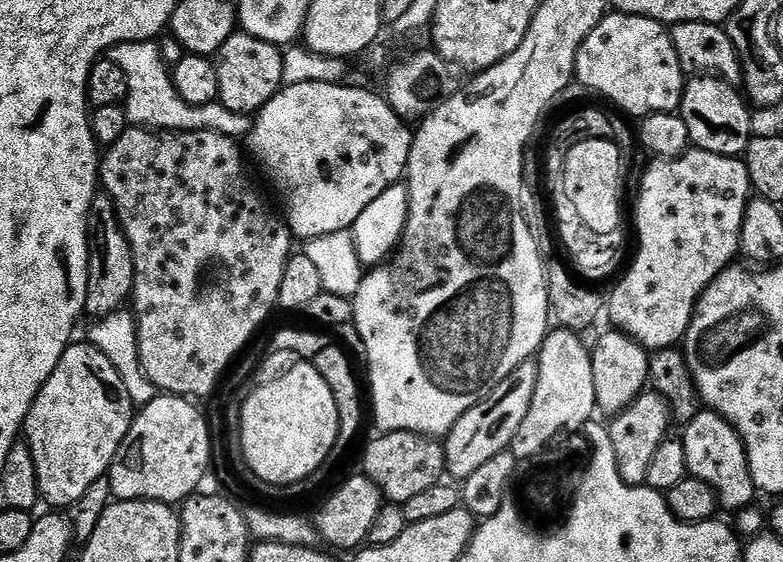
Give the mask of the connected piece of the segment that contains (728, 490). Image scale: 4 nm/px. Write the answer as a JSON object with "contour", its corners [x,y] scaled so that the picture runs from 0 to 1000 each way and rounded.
{"contour":[[[894,730],[872,769],[879,843],[902,858],[902,865],[912,872],[916,899],[921,906],[931,904],[931,913],[939,915],[945,906],[957,902],[964,891],[960,888],[968,883],[968,870],[960,856],[950,790],[932,749],[923,747],[916,733]]]}

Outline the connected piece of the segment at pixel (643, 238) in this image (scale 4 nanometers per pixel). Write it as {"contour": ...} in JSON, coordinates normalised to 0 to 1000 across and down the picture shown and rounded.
{"contour":[[[884,260],[870,278],[862,278],[860,285],[838,281],[831,286],[834,292],[822,306],[822,315],[817,320],[817,358],[812,363],[812,427],[817,436],[812,441],[812,457],[807,463],[807,472],[802,477],[802,486],[797,493],[791,493],[792,507],[782,520],[782,536],[778,532],[774,541],[774,562],[783,569],[785,582],[803,598],[806,605],[814,605],[821,619],[829,623],[842,623],[845,619],[862,619],[874,603],[879,591],[879,582],[884,571],[884,560],[889,555],[889,536],[894,532],[907,509],[917,486],[925,482],[936,468],[935,463],[945,448],[945,418],[948,416],[948,395],[955,372],[955,358],[962,347],[960,326],[955,295],[949,283],[939,278],[923,278],[922,274],[907,274],[902,267]]]}

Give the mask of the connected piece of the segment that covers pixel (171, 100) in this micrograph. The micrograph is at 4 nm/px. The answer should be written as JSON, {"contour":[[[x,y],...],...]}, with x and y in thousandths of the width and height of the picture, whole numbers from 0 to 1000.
{"contour":[[[198,77],[153,78],[149,85],[142,87],[140,105],[151,117],[156,117],[156,125],[161,132],[163,148],[161,198],[163,212],[170,222],[212,235],[264,231],[298,246],[315,244],[321,237],[324,219],[321,205],[307,206],[301,199],[289,196],[280,181],[261,185],[255,192],[239,185],[227,167],[220,144],[218,126],[215,116],[206,107],[203,84]]]}

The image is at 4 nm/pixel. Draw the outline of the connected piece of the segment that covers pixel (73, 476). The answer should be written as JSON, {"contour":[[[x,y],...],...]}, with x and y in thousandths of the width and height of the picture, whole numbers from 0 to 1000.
{"contour":[[[93,609],[79,630],[74,651],[69,651],[69,665],[59,673],[54,694],[43,708],[31,746],[29,774],[33,778],[36,801],[43,819],[46,858],[51,867],[55,895],[68,897],[68,906],[86,906],[105,879],[110,879],[114,865],[120,865],[138,838],[143,817],[151,808],[151,794],[161,779],[169,756],[171,721],[161,701],[161,687],[156,673],[151,673],[151,658],[140,651],[140,637],[130,630],[115,609]]]}

